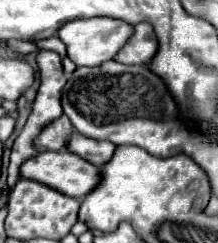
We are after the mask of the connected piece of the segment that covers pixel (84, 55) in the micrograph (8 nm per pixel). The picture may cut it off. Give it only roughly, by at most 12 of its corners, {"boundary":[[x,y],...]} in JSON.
{"boundary":[[109,17],[61,27],[69,59],[101,65],[131,39],[133,27]]}

